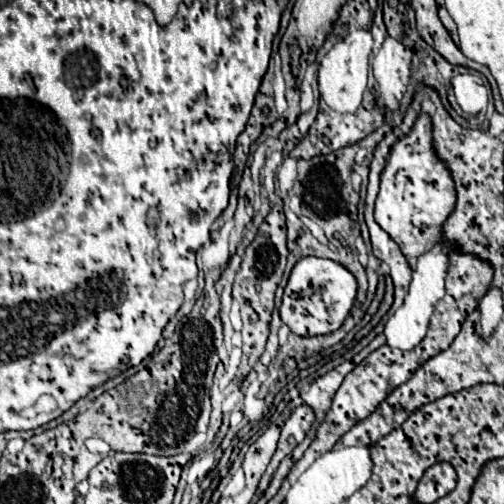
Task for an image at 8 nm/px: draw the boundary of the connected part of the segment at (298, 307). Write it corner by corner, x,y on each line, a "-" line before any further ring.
302,257
284,287
280,317
290,327
292,333
302,337
326,335
336,331
348,317
352,303
356,299
356,279
340,263
320,257

